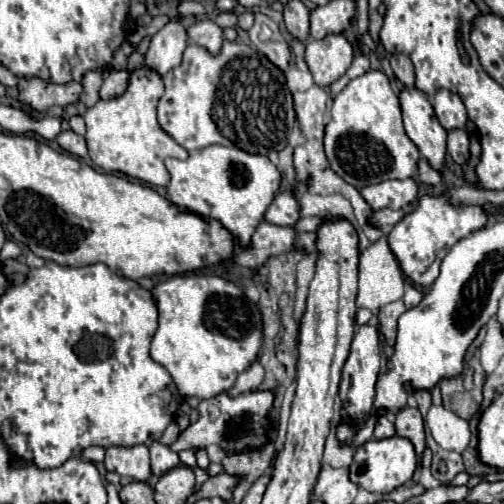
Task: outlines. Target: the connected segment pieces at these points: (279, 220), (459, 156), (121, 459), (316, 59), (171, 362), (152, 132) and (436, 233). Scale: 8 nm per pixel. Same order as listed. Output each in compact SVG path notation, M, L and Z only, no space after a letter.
M293 191L277 193L265 213L265 221L279 225L279 227L293 227L299 221L299 217L301 217L299 203L297 203Z
M465 129L449 131L447 151L449 151L451 159L453 159L457 165L463 167L463 163L467 163L467 159L471 157L471 153L469 153L469 137L467 137Z
M145 445L133 447L109 447L105 451L105 469L115 471L121 477L129 475L135 481L147 481L151 477L149 471L149 451Z
M327 35L307 43L305 63L317 85L325 87L339 79L353 61L353 47L343 35Z
M201 273L173 275L169 279L159 281L151 289L151 293L159 309L159 327L151 341L151 357L171 373L181 395L209 399L219 393L225 393L235 385L237 377L245 373L259 357L259 351L263 347L261 309L253 301L249 301L233 281Z
M135 69L129 77L127 91L111 101L97 101L85 113L87 123L87 147L91 161L107 173L119 171L133 179L139 179L147 185L165 187L169 183L169 173L163 165L165 157L187 159L187 151L175 143L157 123L155 107L159 97L163 95L163 81L161 77L147 69Z
M445 195L439 197L421 197L419 205L413 213L403 217L389 233L389 247L399 259L405 277L415 287L429 287L439 277L439 265L447 251L469 233L481 229L487 223L485 211L477 205L459 205L453 207L447 203Z

